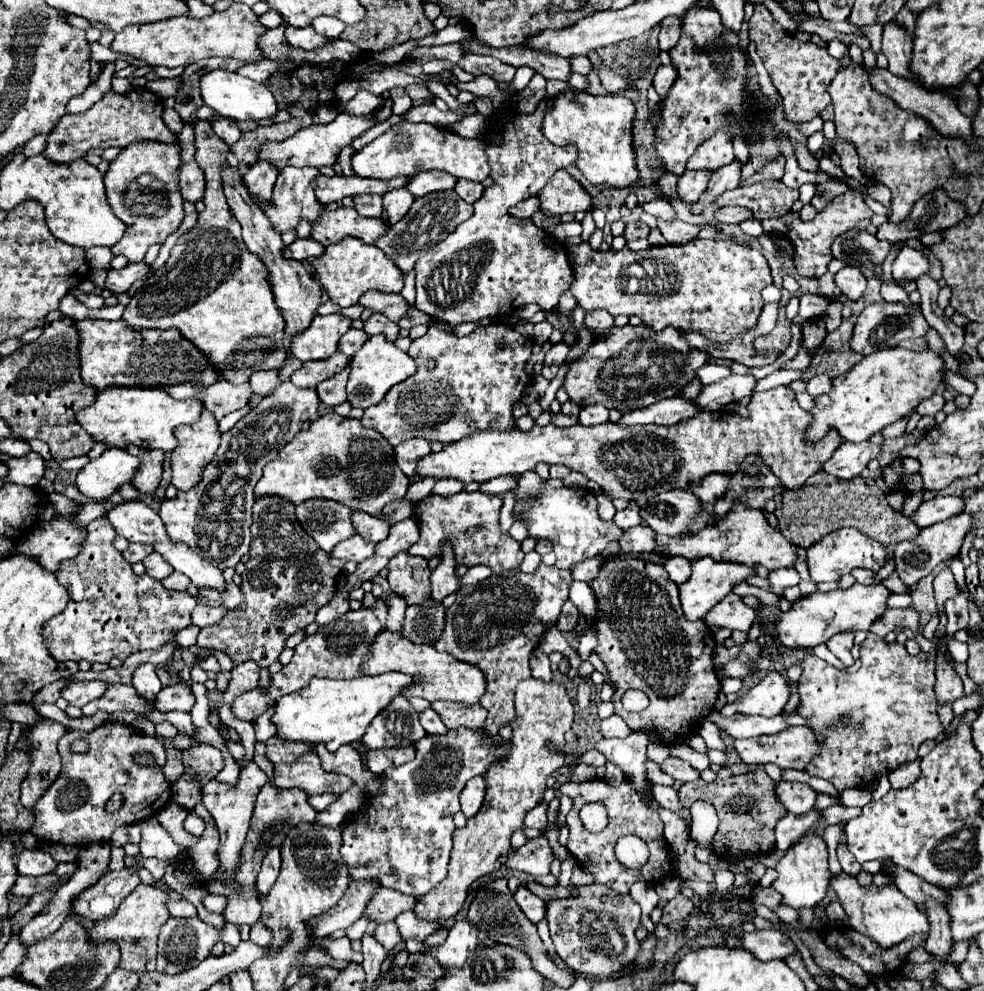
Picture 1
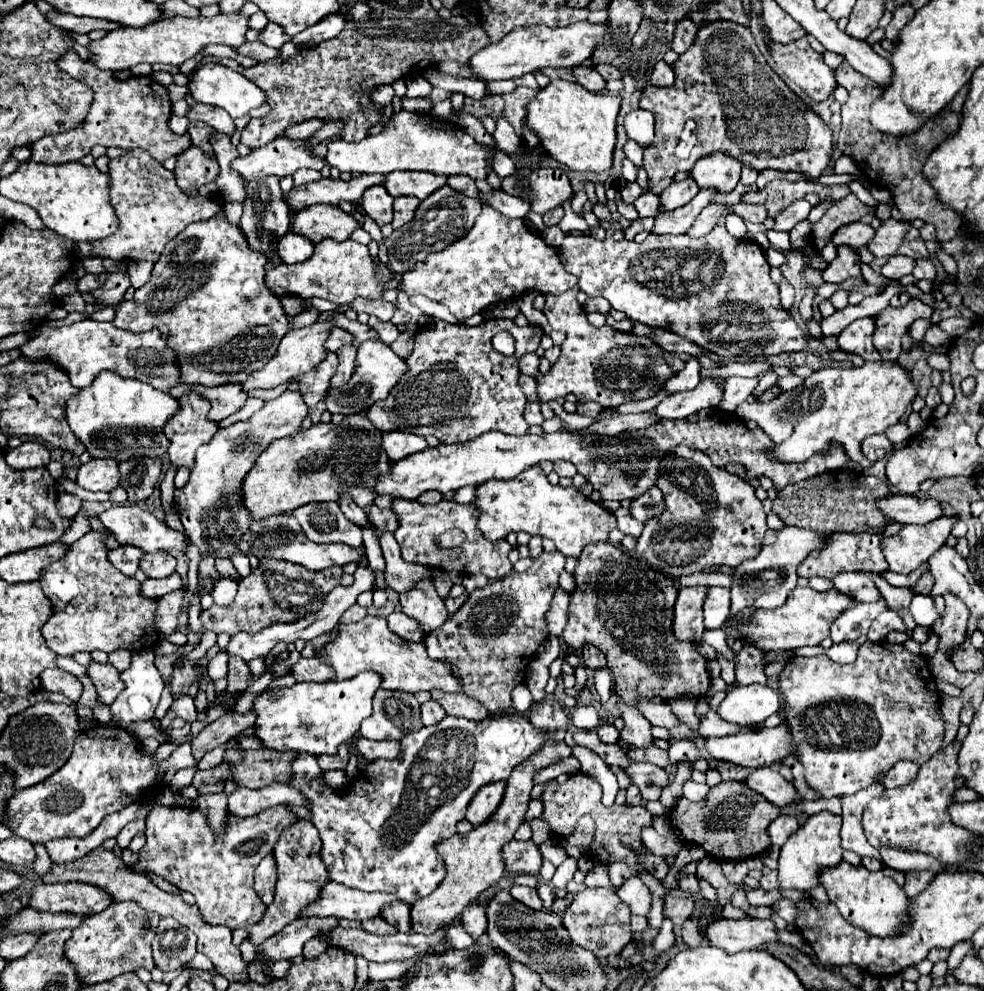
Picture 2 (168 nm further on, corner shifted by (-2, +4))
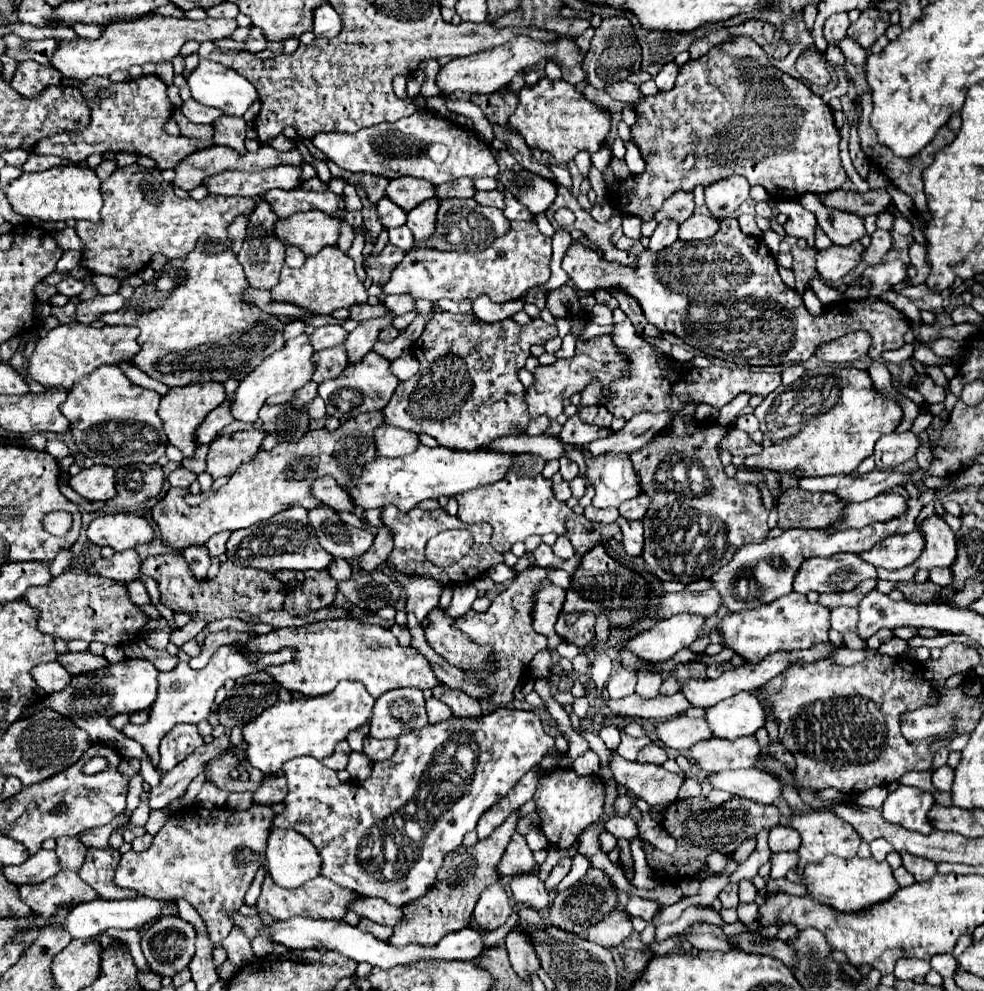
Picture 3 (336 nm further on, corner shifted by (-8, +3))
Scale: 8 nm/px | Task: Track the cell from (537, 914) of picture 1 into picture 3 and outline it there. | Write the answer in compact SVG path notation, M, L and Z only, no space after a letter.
M521 874L513 878L511 892L517 904L525 904L533 910L545 910L549 906L549 894L543 886L543 882L537 878L537 874Z

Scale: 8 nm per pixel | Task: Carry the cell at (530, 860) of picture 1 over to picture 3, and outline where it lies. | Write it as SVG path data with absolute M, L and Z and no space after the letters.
M513 834L501 862L499 862L499 874L501 876L519 876L529 874L537 866L531 848L527 846L525 838L521 834Z

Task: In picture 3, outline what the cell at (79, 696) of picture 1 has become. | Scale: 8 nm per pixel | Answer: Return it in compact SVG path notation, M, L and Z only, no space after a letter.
M49 662L49 664L39 664L37 668L33 668L33 678L35 682L47 692L61 692L65 688L69 688L71 684L71 674L59 664L59 662Z

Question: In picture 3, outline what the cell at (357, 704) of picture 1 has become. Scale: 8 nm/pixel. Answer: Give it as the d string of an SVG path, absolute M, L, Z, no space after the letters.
M341 680L333 692L323 694L323 696L299 698L299 700L293 698L289 702L277 700L273 706L269 706L267 710L263 710L255 720L251 720L249 724L243 726L243 740L249 744L245 756L263 774L281 772L281 766L287 760L295 758L295 756L313 756L317 760L323 760L323 758L327 758L327 756L333 754L337 742L347 740L349 732L361 728L363 724L367 724L371 720L373 704L375 704L375 698L365 690L365 684L363 682L355 682L355 680Z

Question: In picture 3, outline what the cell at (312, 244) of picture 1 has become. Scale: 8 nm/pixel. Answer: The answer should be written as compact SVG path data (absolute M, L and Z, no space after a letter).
M287 246L287 254L285 254L285 264L289 268L301 268L305 264L305 254L297 248L297 246Z

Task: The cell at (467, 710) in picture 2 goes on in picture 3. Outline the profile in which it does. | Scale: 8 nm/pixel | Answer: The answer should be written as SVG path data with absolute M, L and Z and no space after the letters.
M437 686L433 688L433 696L445 702L451 708L453 716L457 718L479 718L483 714L481 704L475 698L467 696L463 690L453 690L449 686Z

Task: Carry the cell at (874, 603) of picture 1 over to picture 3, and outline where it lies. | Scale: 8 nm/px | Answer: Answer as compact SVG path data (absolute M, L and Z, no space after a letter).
M791 592L789 596L777 598L773 604L765 604L765 608L725 616L719 622L719 630L723 636L723 646L733 648L747 662L759 664L761 660L765 660L765 656L775 652L803 650L803 648L811 648L815 644L827 642L829 616L831 616L831 610L827 606L819 602L811 604L805 594Z

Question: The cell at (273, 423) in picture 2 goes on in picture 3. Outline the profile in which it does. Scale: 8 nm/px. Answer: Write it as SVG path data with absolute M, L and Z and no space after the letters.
M261 428L221 436L209 448L207 472L213 478L231 476L239 464L251 460L259 452L265 436L267 432Z

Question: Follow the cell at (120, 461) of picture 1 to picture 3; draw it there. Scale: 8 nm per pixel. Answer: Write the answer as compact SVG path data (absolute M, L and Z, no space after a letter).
M109 466L83 468L79 474L69 478L69 486L87 500L109 500L117 494L115 470Z

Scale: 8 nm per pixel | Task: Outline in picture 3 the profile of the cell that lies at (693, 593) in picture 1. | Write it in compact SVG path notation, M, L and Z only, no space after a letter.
M675 614L675 616L667 618L667 620L661 620L651 630L645 630L645 632L633 636L631 640L627 640L625 648L629 648L635 656L641 656L643 660L663 662L663 660L673 658L679 650L689 648L697 638L701 638L703 626L705 626L705 618L703 616L697 616L697 614Z

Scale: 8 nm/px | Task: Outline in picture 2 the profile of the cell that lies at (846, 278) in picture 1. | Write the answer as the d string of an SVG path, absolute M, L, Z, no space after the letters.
M837 247L837 257L823 269L823 279L827 283L843 283L847 277L859 277L859 257L851 247Z

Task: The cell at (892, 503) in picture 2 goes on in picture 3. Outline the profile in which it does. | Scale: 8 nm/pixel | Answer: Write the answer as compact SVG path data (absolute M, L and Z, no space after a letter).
M881 492L861 504L849 504L833 528L861 528L873 522L885 522L907 512L907 498L895 492Z

